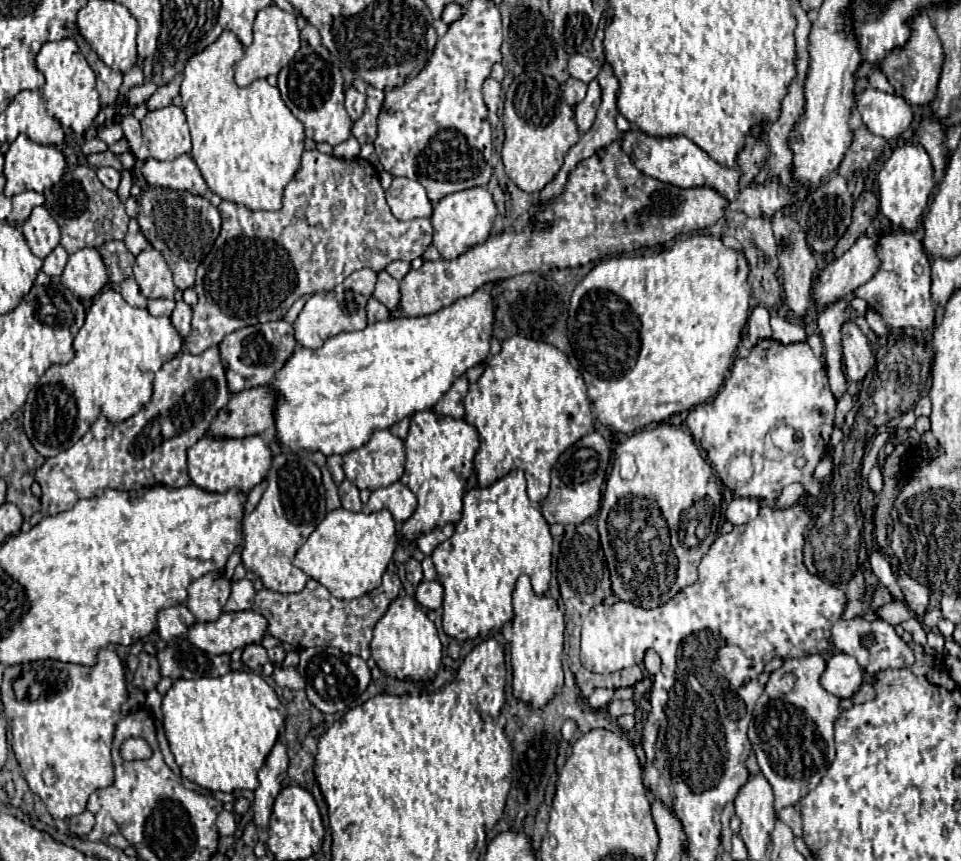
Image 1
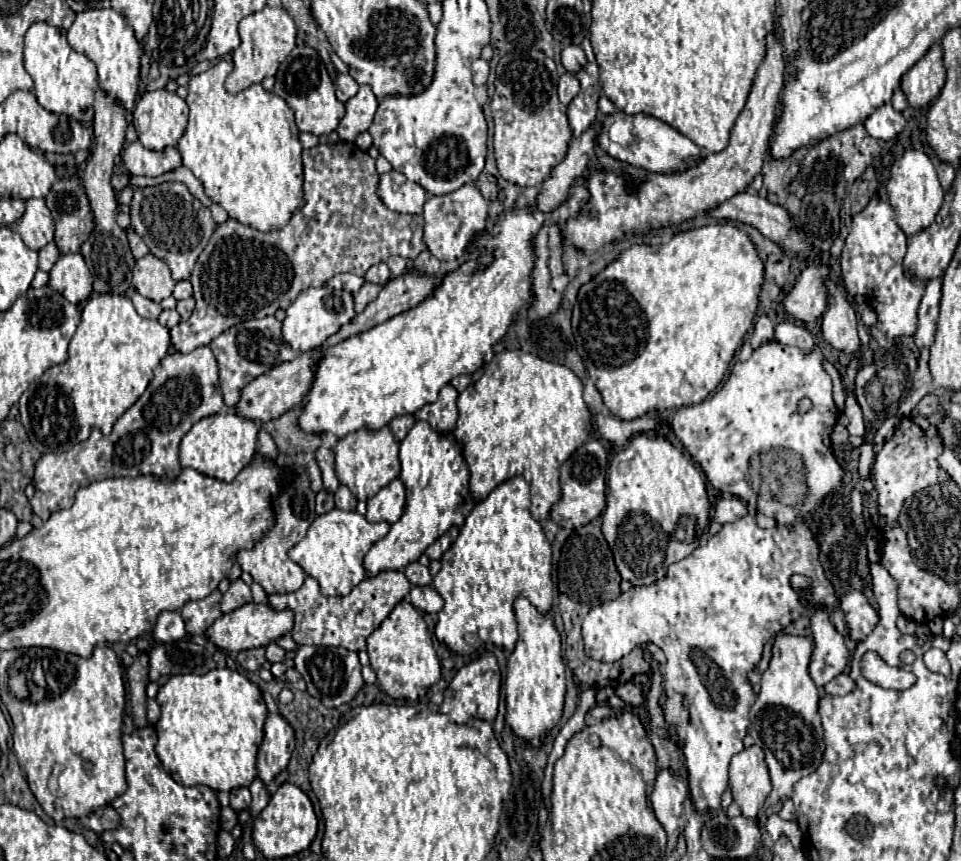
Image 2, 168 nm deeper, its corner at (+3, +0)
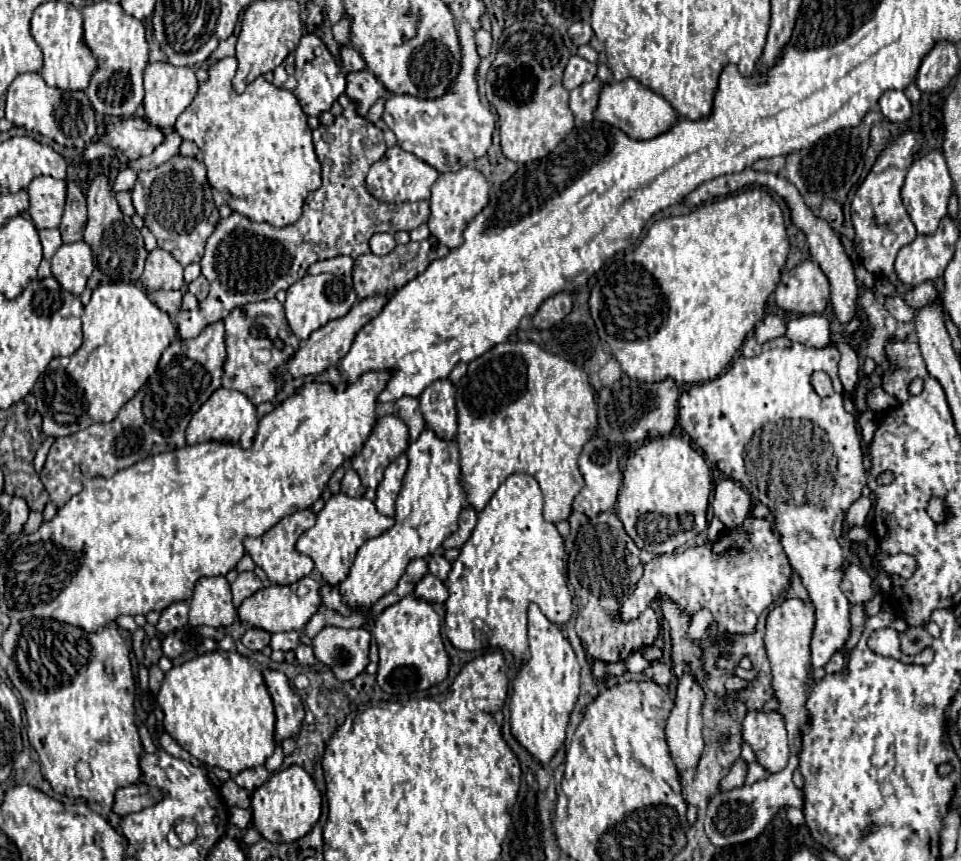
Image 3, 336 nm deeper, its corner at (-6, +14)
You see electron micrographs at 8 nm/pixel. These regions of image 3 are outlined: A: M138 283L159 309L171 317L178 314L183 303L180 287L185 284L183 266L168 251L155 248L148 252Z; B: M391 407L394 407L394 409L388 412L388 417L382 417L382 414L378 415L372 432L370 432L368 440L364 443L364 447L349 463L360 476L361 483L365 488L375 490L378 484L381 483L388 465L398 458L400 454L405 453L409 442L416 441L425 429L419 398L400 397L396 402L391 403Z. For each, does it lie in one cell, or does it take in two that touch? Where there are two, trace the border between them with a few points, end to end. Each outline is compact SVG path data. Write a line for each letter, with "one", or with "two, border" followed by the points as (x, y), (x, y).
A: two, border (179, 290), (159, 288), (148, 293)
B: two, border (391, 411), (407, 428), (409, 441)

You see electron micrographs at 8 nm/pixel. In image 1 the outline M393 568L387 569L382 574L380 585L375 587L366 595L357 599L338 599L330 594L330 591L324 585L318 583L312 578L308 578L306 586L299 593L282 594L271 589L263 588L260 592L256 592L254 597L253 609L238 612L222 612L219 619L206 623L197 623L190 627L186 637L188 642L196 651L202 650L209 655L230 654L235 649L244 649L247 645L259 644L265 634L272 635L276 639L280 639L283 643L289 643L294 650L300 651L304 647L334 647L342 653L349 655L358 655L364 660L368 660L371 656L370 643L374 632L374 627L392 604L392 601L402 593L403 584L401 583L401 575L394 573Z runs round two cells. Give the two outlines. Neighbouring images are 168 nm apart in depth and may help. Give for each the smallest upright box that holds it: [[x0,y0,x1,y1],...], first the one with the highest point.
[[253,568,402,660],[185,609,268,656]]

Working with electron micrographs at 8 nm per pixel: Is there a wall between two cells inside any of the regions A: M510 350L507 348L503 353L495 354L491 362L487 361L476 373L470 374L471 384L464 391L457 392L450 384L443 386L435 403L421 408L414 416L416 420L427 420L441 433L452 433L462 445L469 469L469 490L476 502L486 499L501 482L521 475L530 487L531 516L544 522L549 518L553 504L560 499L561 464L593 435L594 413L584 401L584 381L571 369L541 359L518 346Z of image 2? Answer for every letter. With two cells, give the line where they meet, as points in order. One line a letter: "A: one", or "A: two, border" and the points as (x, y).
A: two, border (460, 392), (456, 399), (457, 418), (452, 432)

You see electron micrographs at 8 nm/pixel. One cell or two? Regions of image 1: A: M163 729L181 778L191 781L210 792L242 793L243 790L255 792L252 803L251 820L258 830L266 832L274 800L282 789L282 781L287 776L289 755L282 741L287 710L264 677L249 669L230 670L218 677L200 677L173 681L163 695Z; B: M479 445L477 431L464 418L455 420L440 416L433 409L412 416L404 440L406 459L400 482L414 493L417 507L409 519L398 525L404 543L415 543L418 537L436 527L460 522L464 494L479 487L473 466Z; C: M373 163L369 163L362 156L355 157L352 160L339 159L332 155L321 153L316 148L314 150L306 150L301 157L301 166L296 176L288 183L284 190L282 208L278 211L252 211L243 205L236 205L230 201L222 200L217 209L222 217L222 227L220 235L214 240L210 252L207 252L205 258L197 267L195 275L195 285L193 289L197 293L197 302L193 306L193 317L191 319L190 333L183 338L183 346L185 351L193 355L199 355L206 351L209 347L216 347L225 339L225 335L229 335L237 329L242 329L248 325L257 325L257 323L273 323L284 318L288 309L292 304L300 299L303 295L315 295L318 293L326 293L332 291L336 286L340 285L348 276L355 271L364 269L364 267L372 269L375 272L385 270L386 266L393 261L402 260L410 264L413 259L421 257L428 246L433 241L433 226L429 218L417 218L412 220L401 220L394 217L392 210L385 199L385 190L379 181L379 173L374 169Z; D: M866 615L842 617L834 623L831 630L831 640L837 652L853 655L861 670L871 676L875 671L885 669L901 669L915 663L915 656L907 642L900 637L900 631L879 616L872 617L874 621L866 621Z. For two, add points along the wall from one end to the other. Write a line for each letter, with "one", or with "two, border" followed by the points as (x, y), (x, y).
A: two, border (280, 739), (271, 747), (256, 773), (258, 784), (255, 791)
B: one
C: one
D: one

